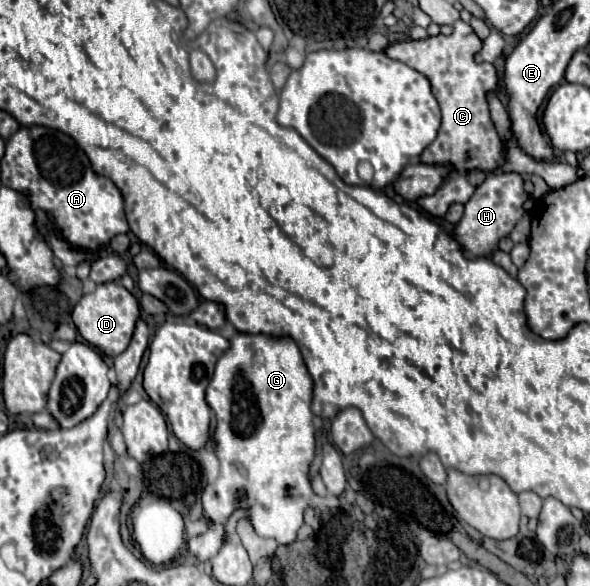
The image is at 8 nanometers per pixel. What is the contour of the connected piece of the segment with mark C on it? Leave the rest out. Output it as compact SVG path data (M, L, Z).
M457 21L451 35L427 37L421 41L399 41L385 49L395 61L401 61L429 79L431 91L441 107L441 129L437 139L421 153L421 163L449 163L453 171L493 173L507 159L501 151L501 139L489 117L489 95L499 93L499 77L491 63L475 63L473 55L481 49L481 39L469 23Z

